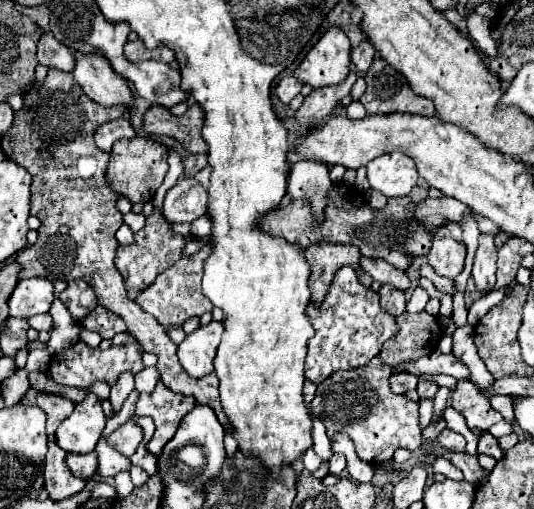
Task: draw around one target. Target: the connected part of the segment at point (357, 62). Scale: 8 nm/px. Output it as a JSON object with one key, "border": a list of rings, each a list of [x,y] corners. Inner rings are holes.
{"border":[[[362,42],[360,46],[356,46],[352,50],[352,64],[356,66],[356,70],[360,74],[364,74],[370,68],[370,64],[374,60],[374,54],[376,54],[376,50],[374,50],[374,46],[370,42]]]}

